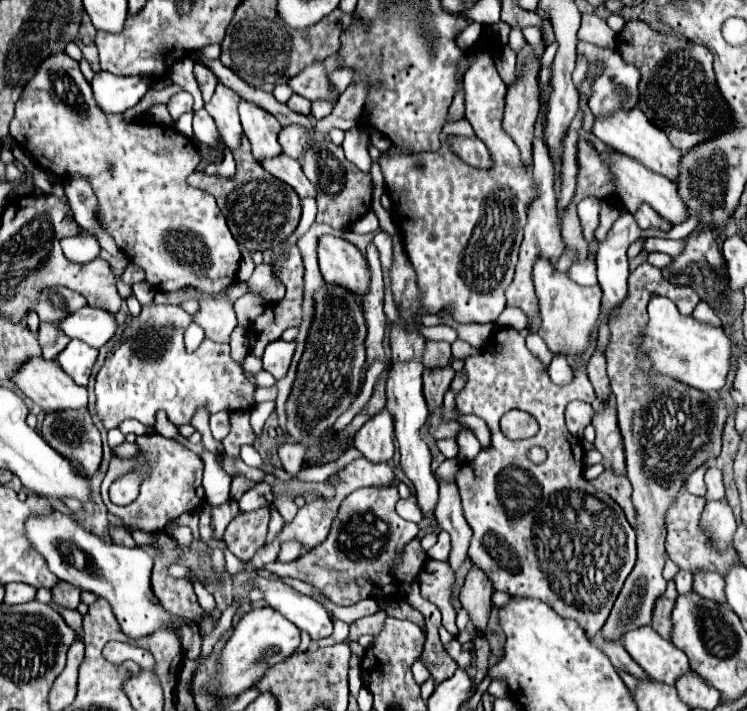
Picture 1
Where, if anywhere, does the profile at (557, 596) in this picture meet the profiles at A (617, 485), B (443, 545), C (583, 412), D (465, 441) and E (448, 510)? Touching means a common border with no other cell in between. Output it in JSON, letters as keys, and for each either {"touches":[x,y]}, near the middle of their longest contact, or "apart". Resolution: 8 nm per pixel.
{"A":{"touches":[613,500]},"B":"apart","C":{"touches":[564,416]},"D":{"touches":[474,457]},"E":{"touches":[464,518]}}

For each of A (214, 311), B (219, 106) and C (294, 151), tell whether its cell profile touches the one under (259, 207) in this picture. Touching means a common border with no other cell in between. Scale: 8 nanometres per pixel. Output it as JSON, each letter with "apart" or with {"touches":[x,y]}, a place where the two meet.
{"A":{"touches":[217,206]},"B":{"touches":[239,143]},"C":"apart"}

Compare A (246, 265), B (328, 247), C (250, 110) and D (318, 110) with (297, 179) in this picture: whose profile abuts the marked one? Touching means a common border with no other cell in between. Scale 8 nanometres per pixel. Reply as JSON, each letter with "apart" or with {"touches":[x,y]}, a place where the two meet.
{"A":"apart","B":"apart","C":{"touches":[271,157]},"D":"apart"}

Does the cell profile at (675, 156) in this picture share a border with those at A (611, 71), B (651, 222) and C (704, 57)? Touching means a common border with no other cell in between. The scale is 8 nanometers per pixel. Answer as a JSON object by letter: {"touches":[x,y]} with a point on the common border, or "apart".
{"A":{"touches":[615,111]},"B":"apart","C":{"touches":[659,128]}}

